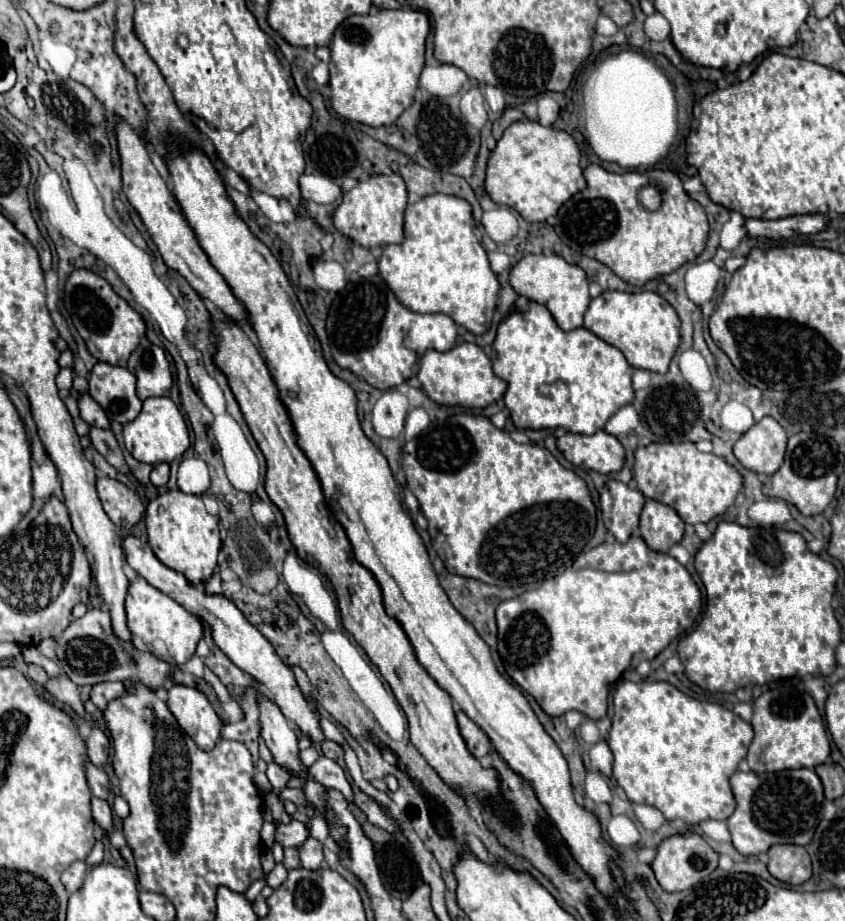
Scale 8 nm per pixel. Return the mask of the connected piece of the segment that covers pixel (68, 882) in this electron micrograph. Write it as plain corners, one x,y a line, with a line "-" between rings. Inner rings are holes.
79,860
79,862
73,862
73,864
61,874
61,880
63,880
63,884
65,884
65,890
67,890
69,894
81,888
83,878
85,878
85,872
87,872
87,866
85,866
83,860

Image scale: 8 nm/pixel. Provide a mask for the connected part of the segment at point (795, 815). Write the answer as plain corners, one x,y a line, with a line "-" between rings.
783,770
779,774
735,772
731,788
737,800
733,816
727,820
733,846
741,854
761,854
773,844
809,844
821,820
823,784
815,770

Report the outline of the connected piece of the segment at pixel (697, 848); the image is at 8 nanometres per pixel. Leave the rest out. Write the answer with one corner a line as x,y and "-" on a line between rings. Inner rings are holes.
687,832
687,834
675,834
671,838
665,838
657,848
657,856
651,868
663,890
681,892
705,880
717,868
717,862
719,862
719,854
697,832

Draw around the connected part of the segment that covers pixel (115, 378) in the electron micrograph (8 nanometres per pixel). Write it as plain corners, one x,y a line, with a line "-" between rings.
97,362
89,378
91,398
105,410
109,420
131,422
141,412
141,400
135,390
135,374
127,368

